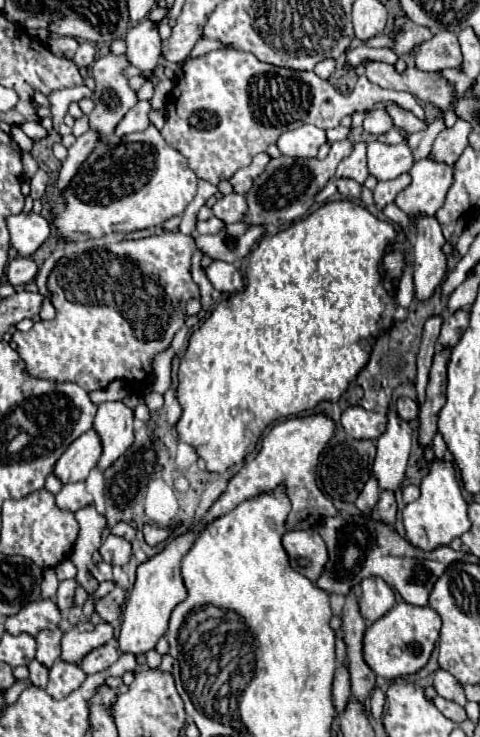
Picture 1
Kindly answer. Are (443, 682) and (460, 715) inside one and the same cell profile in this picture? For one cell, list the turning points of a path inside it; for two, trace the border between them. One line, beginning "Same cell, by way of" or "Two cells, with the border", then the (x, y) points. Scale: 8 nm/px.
Two cells, with the border (437, 695), (440, 695), (442, 698), (445, 698), (446, 700), (456, 702), (456, 704), (460, 704), (460, 706), (464, 707)

